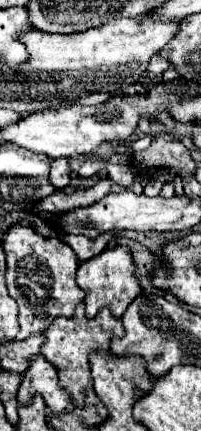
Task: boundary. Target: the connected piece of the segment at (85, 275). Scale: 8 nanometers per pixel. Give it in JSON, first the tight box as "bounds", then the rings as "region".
{"bounds":[76,247,142,319],"region":[[[126,247],[106,249],[100,255],[92,257],[90,261],[80,263],[76,283],[86,293],[84,305],[86,305],[86,315],[88,317],[96,317],[102,307],[108,307],[112,317],[120,319],[124,315],[124,311],[128,309],[128,305],[132,303],[132,299],[136,299],[136,295],[142,293],[142,289],[138,285],[138,279],[134,277],[132,255],[130,255],[130,251]]]}

